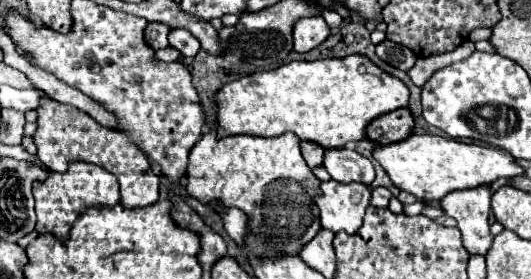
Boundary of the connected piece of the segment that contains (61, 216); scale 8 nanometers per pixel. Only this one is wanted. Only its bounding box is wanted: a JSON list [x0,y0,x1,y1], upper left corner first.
[34,163,120,241]

